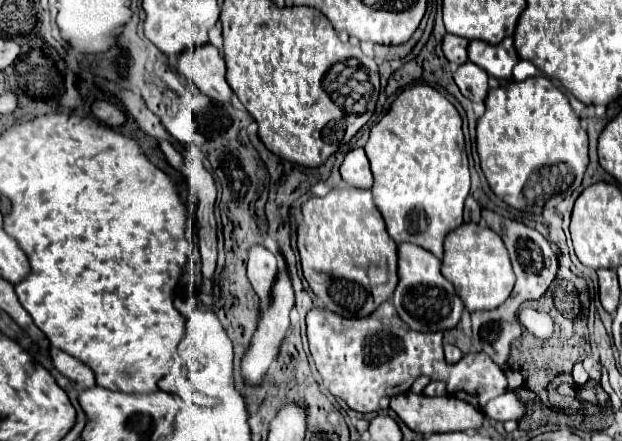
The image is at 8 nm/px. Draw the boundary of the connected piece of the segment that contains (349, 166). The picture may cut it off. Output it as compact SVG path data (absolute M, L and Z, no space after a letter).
M353 148L351 152L345 154L345 160L341 164L341 176L353 188L373 186L373 174L363 148Z

